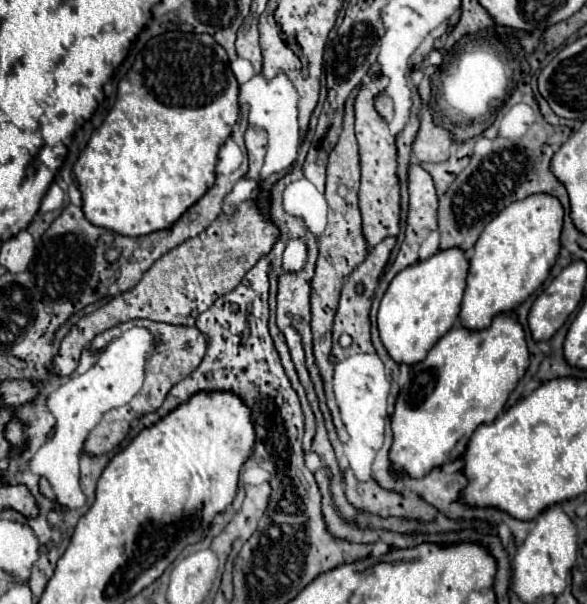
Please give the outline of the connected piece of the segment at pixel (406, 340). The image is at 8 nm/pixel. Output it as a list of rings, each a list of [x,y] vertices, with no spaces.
[[[449,248],[447,252],[433,254],[425,262],[405,268],[391,280],[379,304],[377,328],[385,350],[397,364],[415,366],[427,356],[437,340],[457,324],[467,270],[469,262],[465,252],[459,252],[459,248]]]

